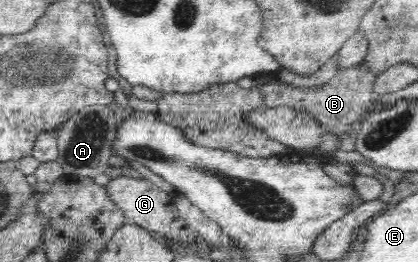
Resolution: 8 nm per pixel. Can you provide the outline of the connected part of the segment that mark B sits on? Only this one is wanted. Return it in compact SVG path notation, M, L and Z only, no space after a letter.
M360 61L354 67L340 70L332 81L317 87L292 87L282 83L272 72L254 75L252 79L260 78L262 80L262 84L254 87L264 94L264 105L267 107L278 107L278 105L293 107L315 118L325 131L340 135L350 131L351 125L355 121L362 120L372 110L373 101L377 97L377 94L373 92L376 76L363 65L363 61Z

